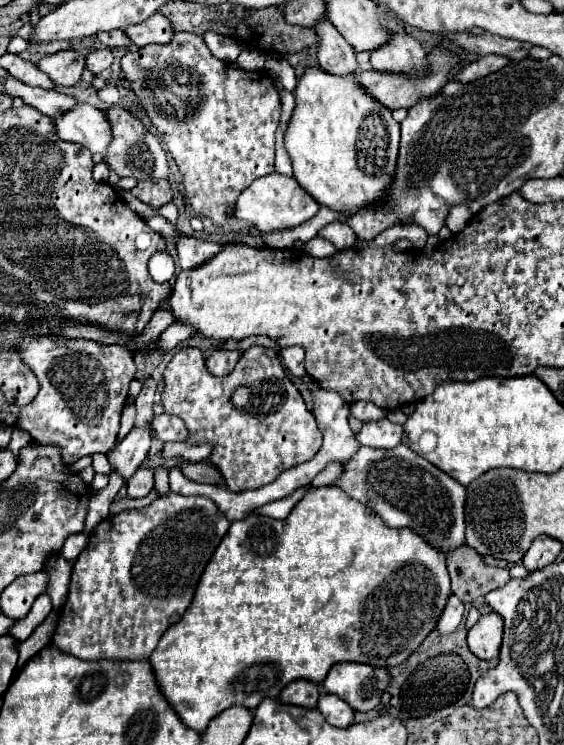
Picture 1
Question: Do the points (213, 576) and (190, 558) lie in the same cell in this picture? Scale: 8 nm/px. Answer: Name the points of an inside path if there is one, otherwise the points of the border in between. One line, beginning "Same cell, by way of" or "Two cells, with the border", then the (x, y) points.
Two cells, with the border (180, 620), (192, 605), (200, 578), (208, 562), (212, 559), (216, 548), (220, 545), (222, 538), (228, 532), (231, 523)

